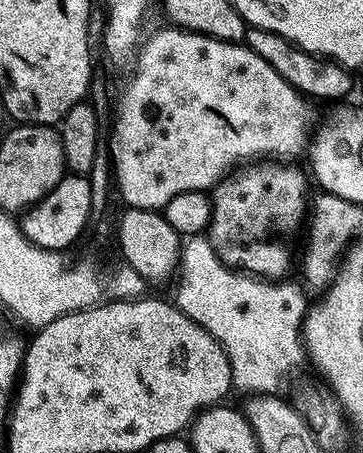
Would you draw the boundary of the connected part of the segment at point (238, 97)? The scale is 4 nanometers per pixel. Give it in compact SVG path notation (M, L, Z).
M165 27L166 29L154 29L142 41L138 49L138 58L134 61L134 74L130 82L122 89L122 98L118 105L112 109L112 128L109 131L108 144L110 148L110 160L112 162L112 177L116 182L116 193L126 200L125 204L132 209L157 209L165 210L166 204L176 195L184 192L196 192L198 190L210 191L222 180L223 177L235 172L239 167L247 163L258 163L263 159L273 159L283 163L293 162L307 152L312 136L312 124L310 125L311 102L303 97L298 90L292 88L286 80L256 51L252 51L245 43L233 41L218 41L214 37L206 37L202 33L191 33L188 29L177 27Z

